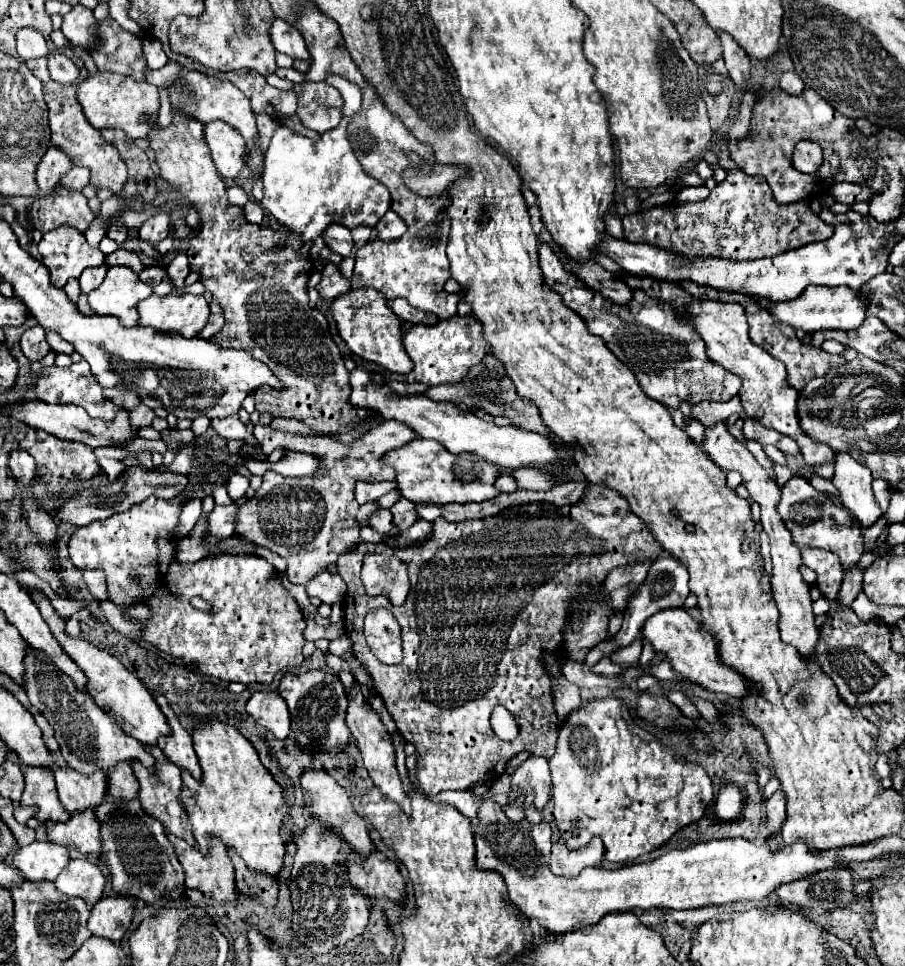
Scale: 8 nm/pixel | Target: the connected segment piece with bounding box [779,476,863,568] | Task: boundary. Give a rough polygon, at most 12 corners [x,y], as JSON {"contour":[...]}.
{"contour":[[803,476],[781,488],[779,512],[797,546],[825,548],[843,568],[863,536]]}

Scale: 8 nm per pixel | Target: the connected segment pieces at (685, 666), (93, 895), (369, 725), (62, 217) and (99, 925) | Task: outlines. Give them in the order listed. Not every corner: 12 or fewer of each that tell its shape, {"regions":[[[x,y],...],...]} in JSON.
{"regions":[[[683,608],[641,634],[683,678],[743,698],[747,680],[719,664],[717,644]],[[69,860],[55,886],[93,906],[105,876],[89,860]],[[357,682],[345,722],[383,796],[407,804],[395,746]],[[61,188],[37,200],[33,228],[61,224],[85,232],[93,212],[81,192]],[[103,896],[89,916],[95,936],[119,942],[133,918],[125,896]]]}

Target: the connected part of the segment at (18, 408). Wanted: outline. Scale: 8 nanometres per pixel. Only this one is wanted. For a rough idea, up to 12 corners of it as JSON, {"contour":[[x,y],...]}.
{"contour":[[35,400],[3,406],[7,416],[91,448],[138,437],[125,412],[113,422],[75,404]]}

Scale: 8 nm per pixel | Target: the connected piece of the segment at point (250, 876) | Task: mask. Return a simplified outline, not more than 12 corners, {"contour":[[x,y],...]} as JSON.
{"contour":[[237,852],[235,866],[237,890],[253,894],[267,908],[277,902],[277,878],[251,872]]}

